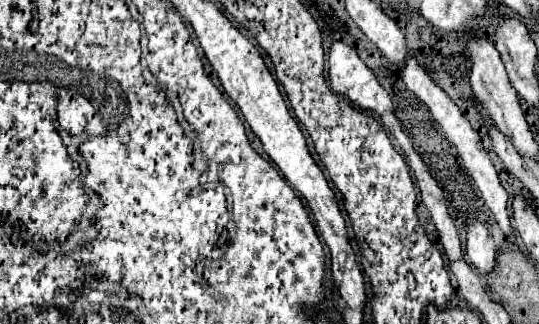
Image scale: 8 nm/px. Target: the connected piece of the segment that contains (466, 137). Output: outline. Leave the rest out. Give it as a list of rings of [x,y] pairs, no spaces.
[[[408,59],[408,61],[406,61],[406,65],[404,65],[404,69],[402,69],[402,79],[404,79],[406,87],[408,87],[410,91],[414,91],[414,93],[430,107],[430,113],[432,113],[434,121],[442,127],[442,131],[446,133],[446,137],[448,137],[448,139],[454,143],[454,147],[458,149],[458,155],[460,155],[460,159],[464,161],[464,167],[466,167],[468,175],[470,175],[470,177],[474,179],[474,183],[478,185],[478,189],[480,189],[480,193],[482,193],[482,199],[484,199],[486,207],[492,211],[496,223],[500,225],[500,229],[502,229],[508,237],[512,237],[512,235],[514,235],[514,229],[512,229],[510,217],[508,217],[508,193],[506,193],[506,189],[502,187],[500,179],[498,179],[498,171],[494,169],[494,165],[492,165],[492,161],[490,161],[490,157],[488,157],[488,153],[486,153],[486,149],[484,149],[484,145],[482,145],[482,139],[480,139],[478,131],[472,129],[472,125],[468,123],[468,119],[462,115],[462,111],[452,103],[452,99],[444,93],[444,89],[440,89],[440,87],[426,75],[426,71],[416,63],[416,59]]]

